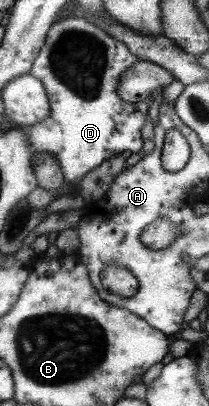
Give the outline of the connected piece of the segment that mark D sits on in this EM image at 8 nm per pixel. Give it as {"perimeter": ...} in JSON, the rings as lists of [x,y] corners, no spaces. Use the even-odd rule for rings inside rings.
{"perimeter":[[[84,17],[67,18],[54,23],[48,40],[42,46],[41,53],[38,54],[31,70],[31,74],[45,84],[52,107],[50,117],[28,129],[32,155],[38,155],[38,152],[54,154],[54,158],[58,159],[58,165],[62,166],[65,181],[78,185],[82,178],[110,158],[121,157],[122,151],[131,151],[134,154],[140,152],[144,143],[140,133],[144,113],[140,113],[135,104],[128,103],[119,94],[122,75],[138,60],[139,57],[129,50],[127,44],[113,39],[104,28],[90,23]]]}

